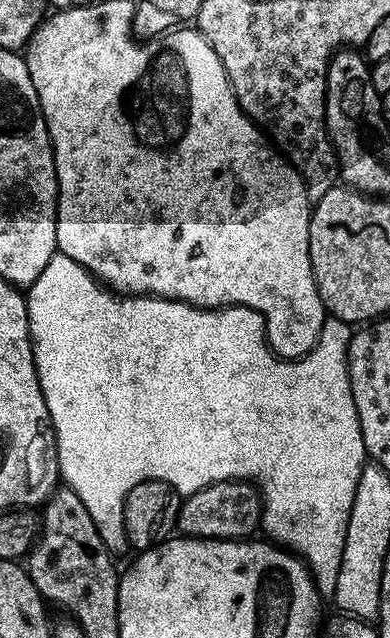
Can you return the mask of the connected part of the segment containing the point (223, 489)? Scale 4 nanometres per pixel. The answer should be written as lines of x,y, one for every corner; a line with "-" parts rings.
223,480
214,482
194,494
183,497
180,505
178,528
185,536
206,536
213,540
236,540
253,535
255,528
262,524
262,497
260,489
247,480

